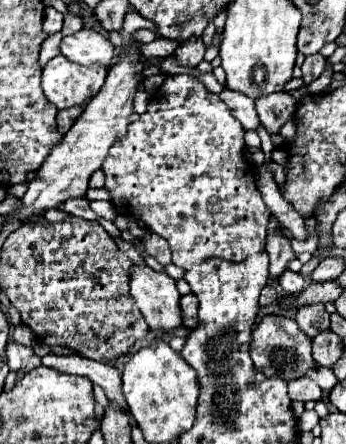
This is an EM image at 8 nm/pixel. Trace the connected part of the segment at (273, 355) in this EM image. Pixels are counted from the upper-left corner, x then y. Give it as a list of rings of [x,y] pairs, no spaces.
[[[278,315],[262,317],[258,327],[252,331],[250,355],[252,355],[254,367],[260,373],[272,375],[272,377],[280,377],[284,381],[306,377],[306,371],[314,365],[312,339],[304,331],[300,331],[296,321],[292,321],[288,317],[278,317]]]

